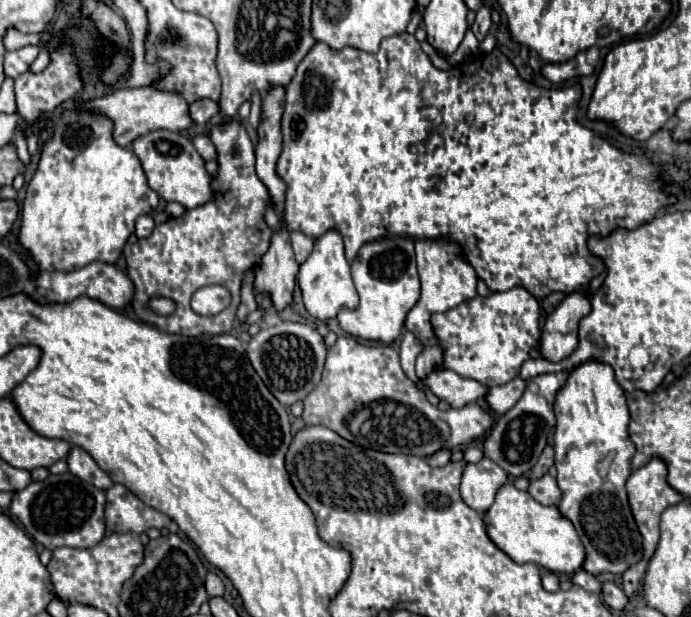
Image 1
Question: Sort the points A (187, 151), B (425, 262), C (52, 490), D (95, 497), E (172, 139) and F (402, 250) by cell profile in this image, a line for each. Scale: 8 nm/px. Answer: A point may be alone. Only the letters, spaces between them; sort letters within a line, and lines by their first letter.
A E
B
C D
F

